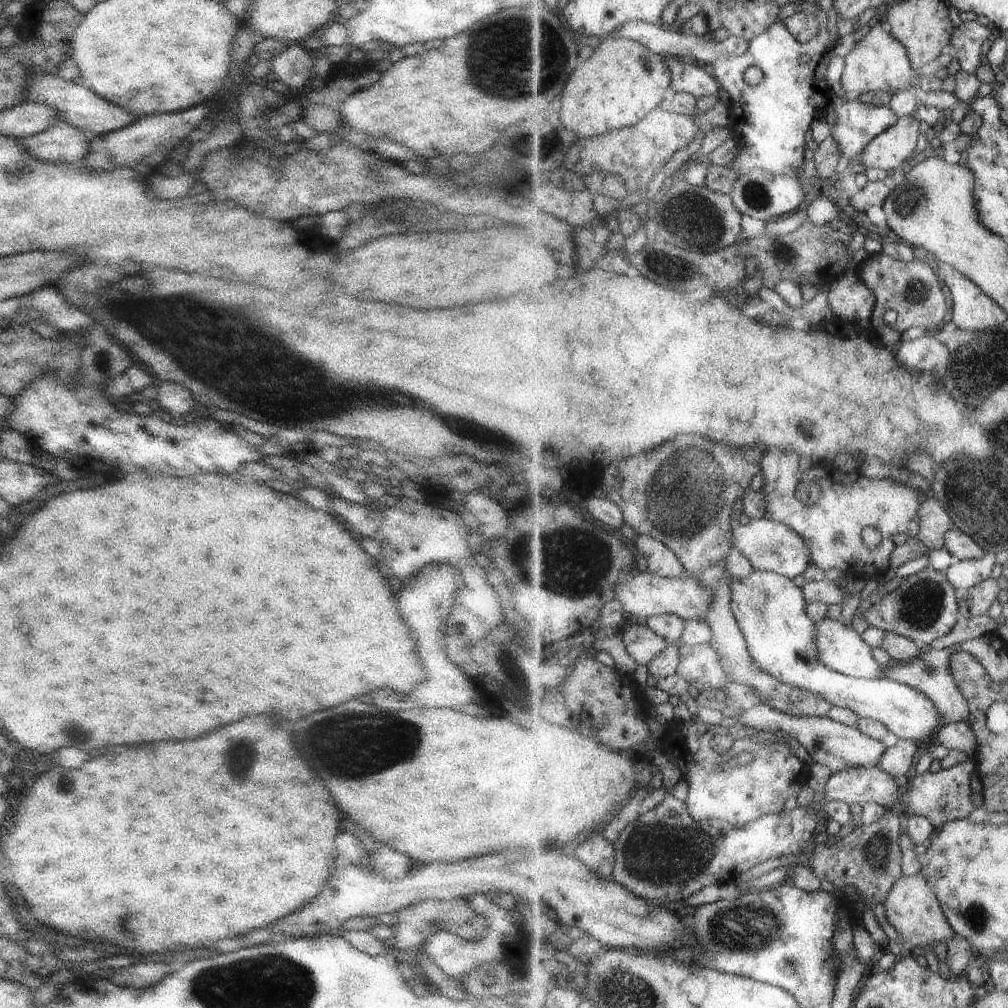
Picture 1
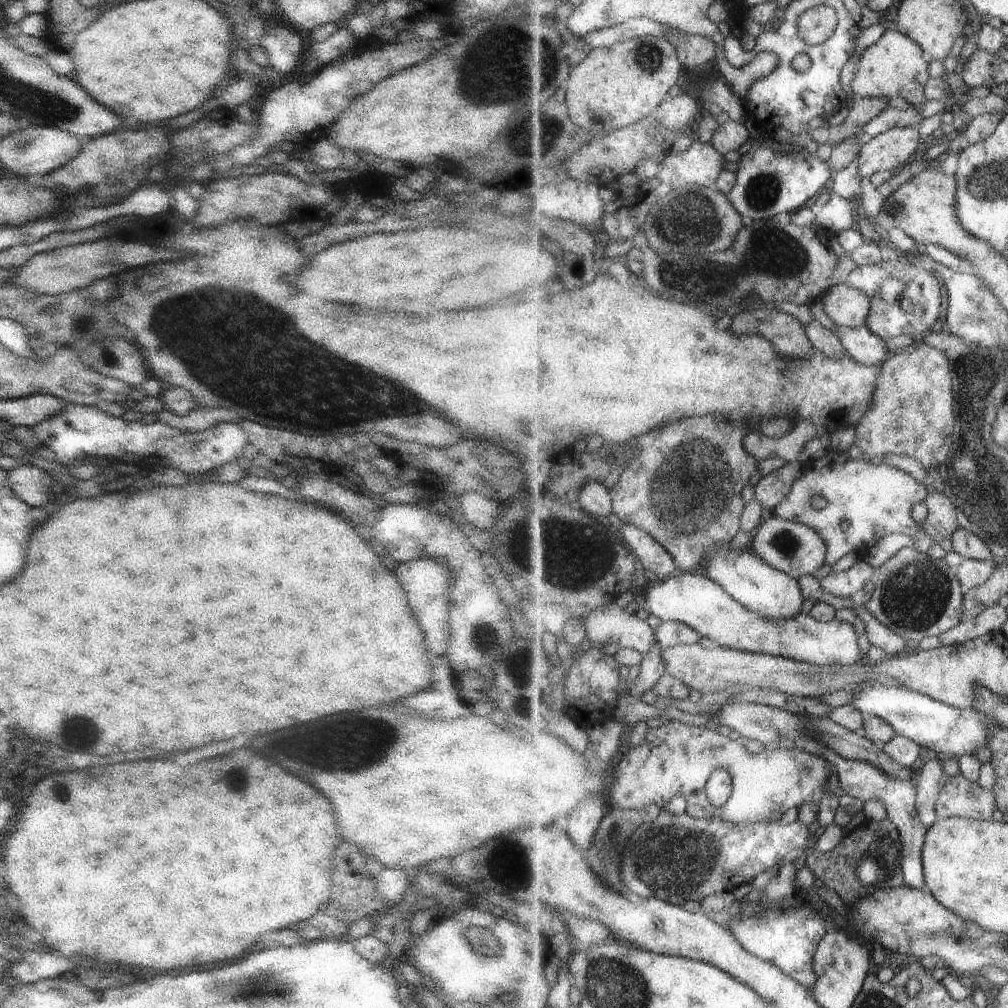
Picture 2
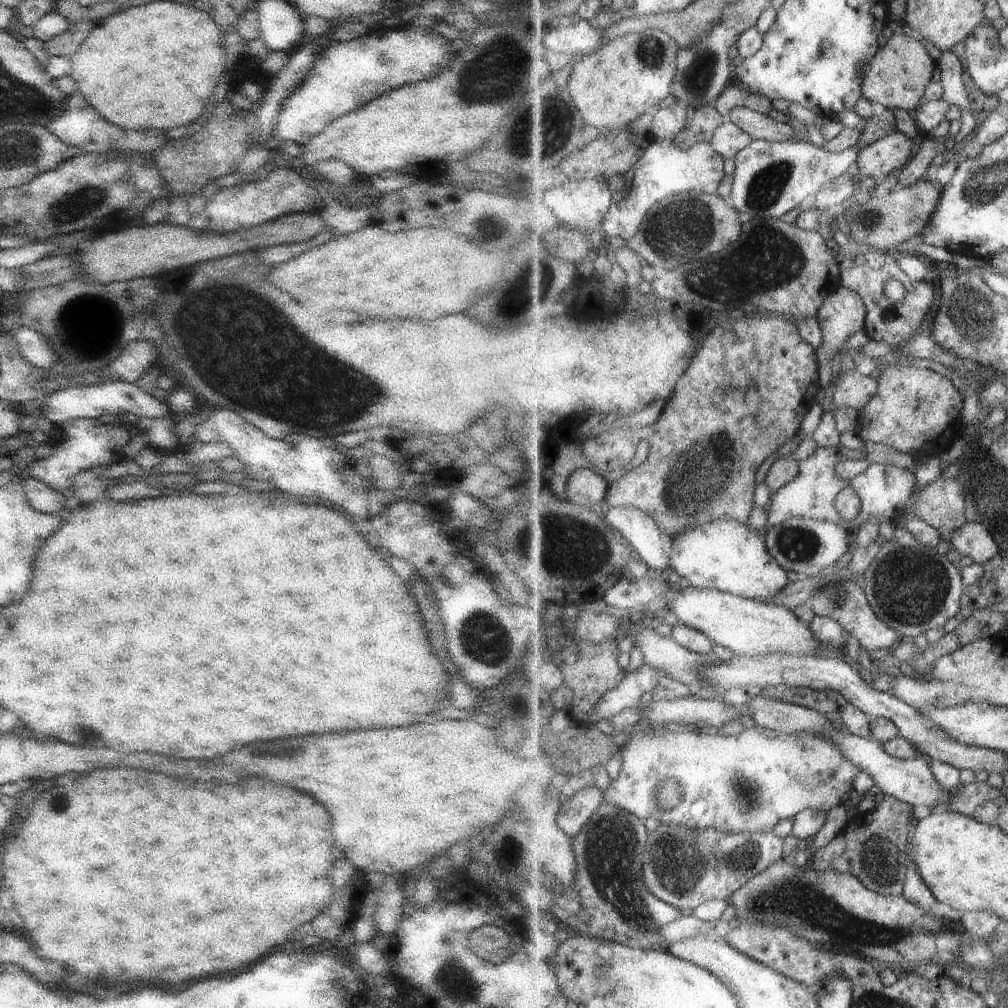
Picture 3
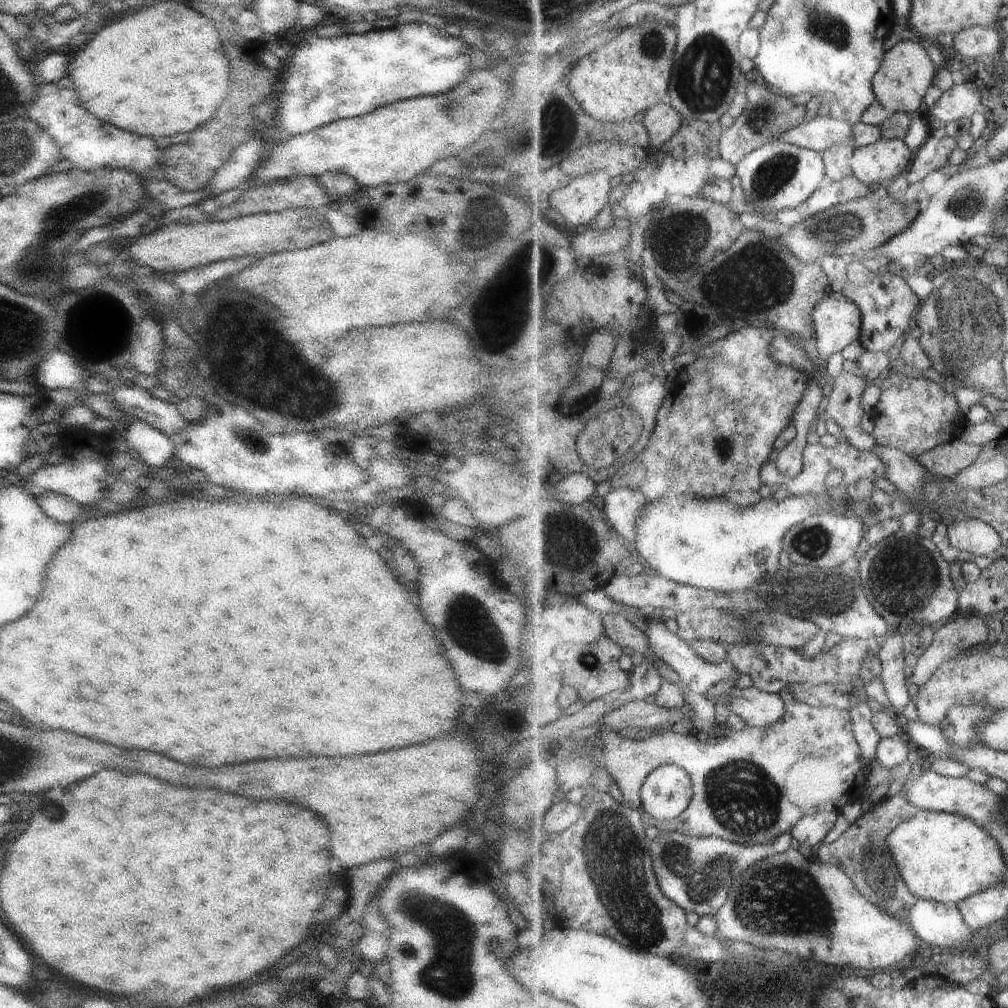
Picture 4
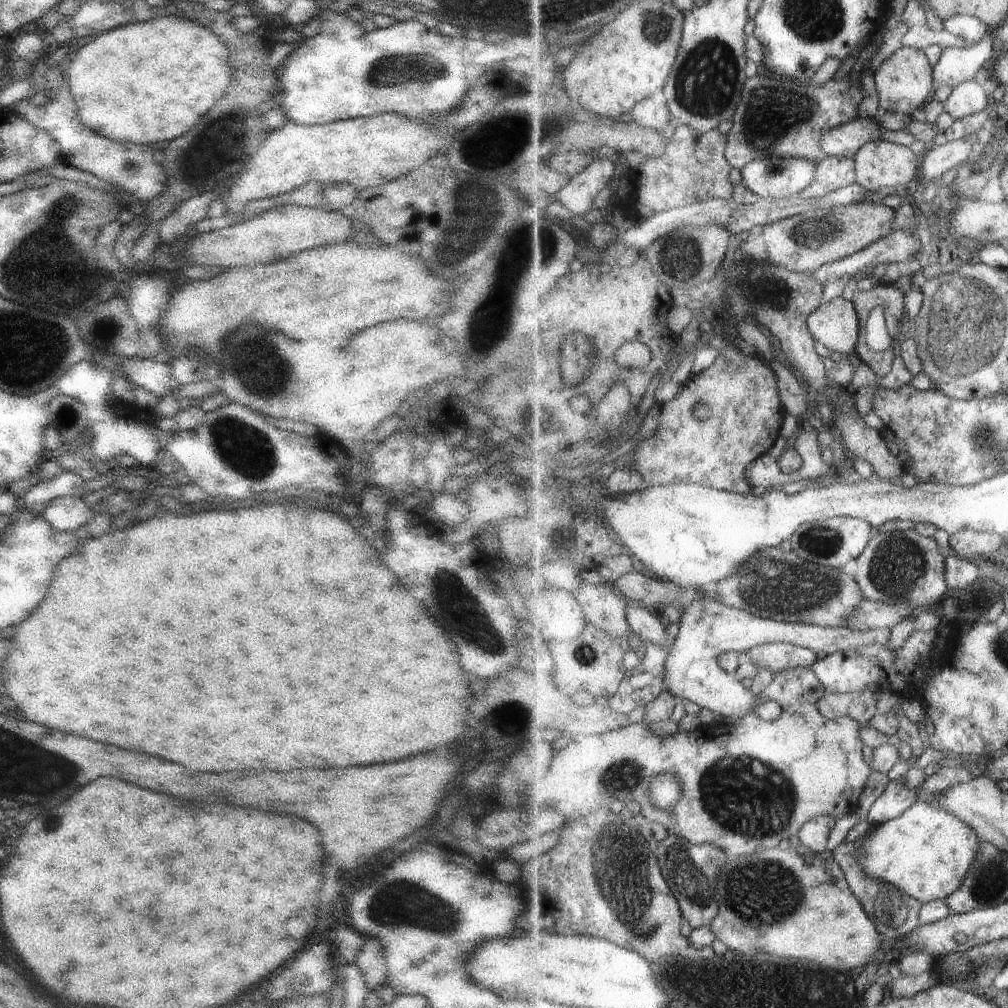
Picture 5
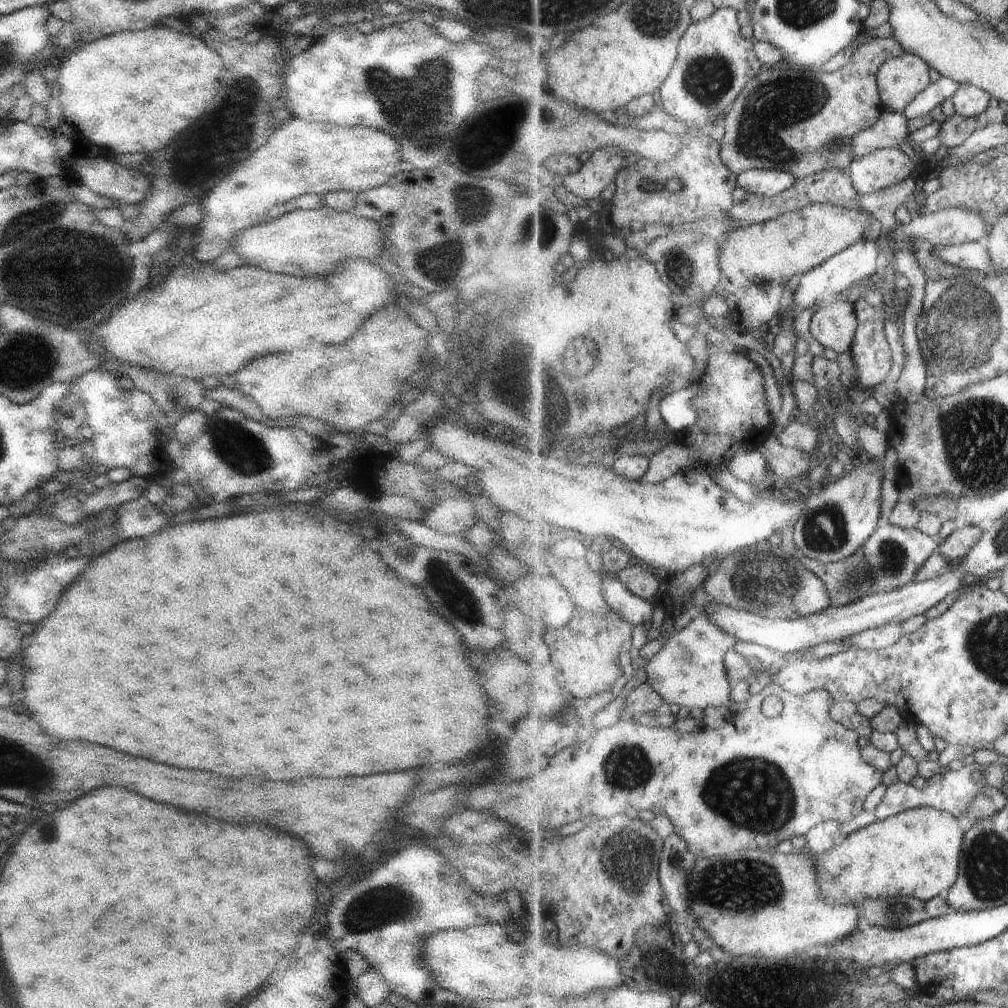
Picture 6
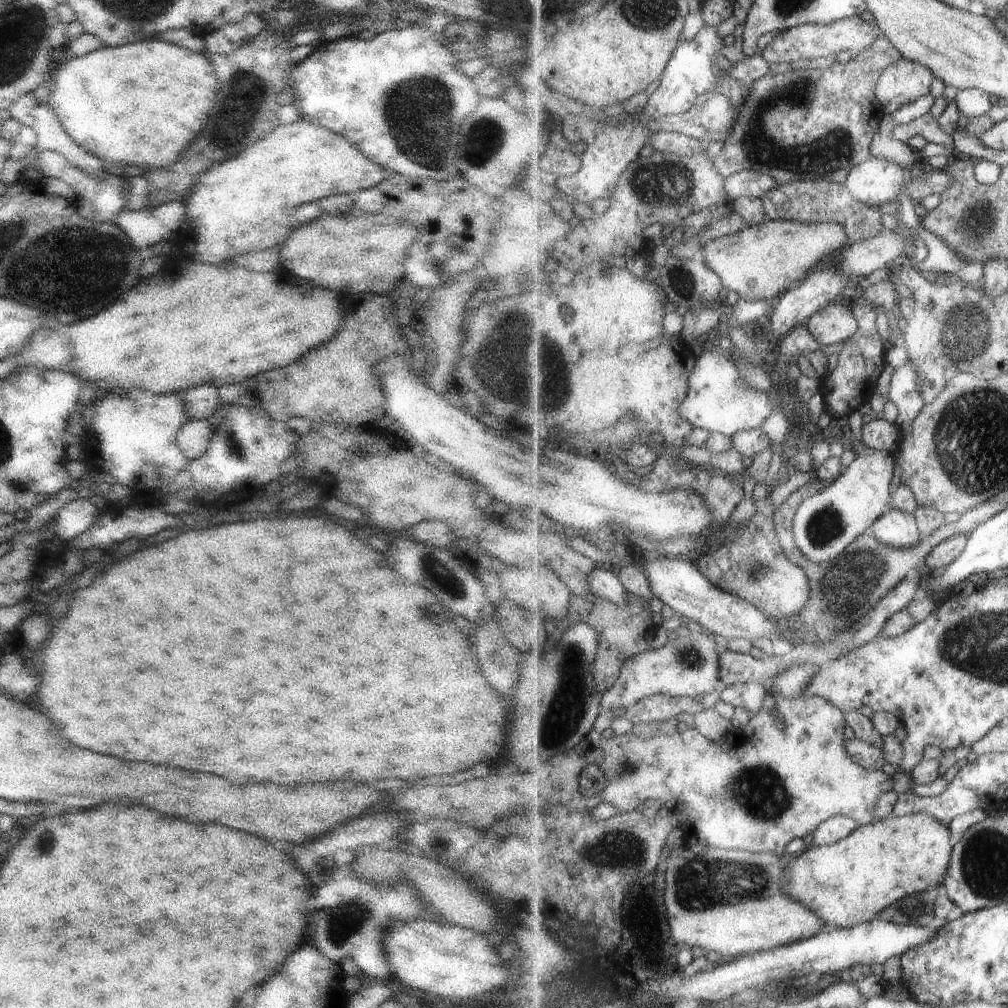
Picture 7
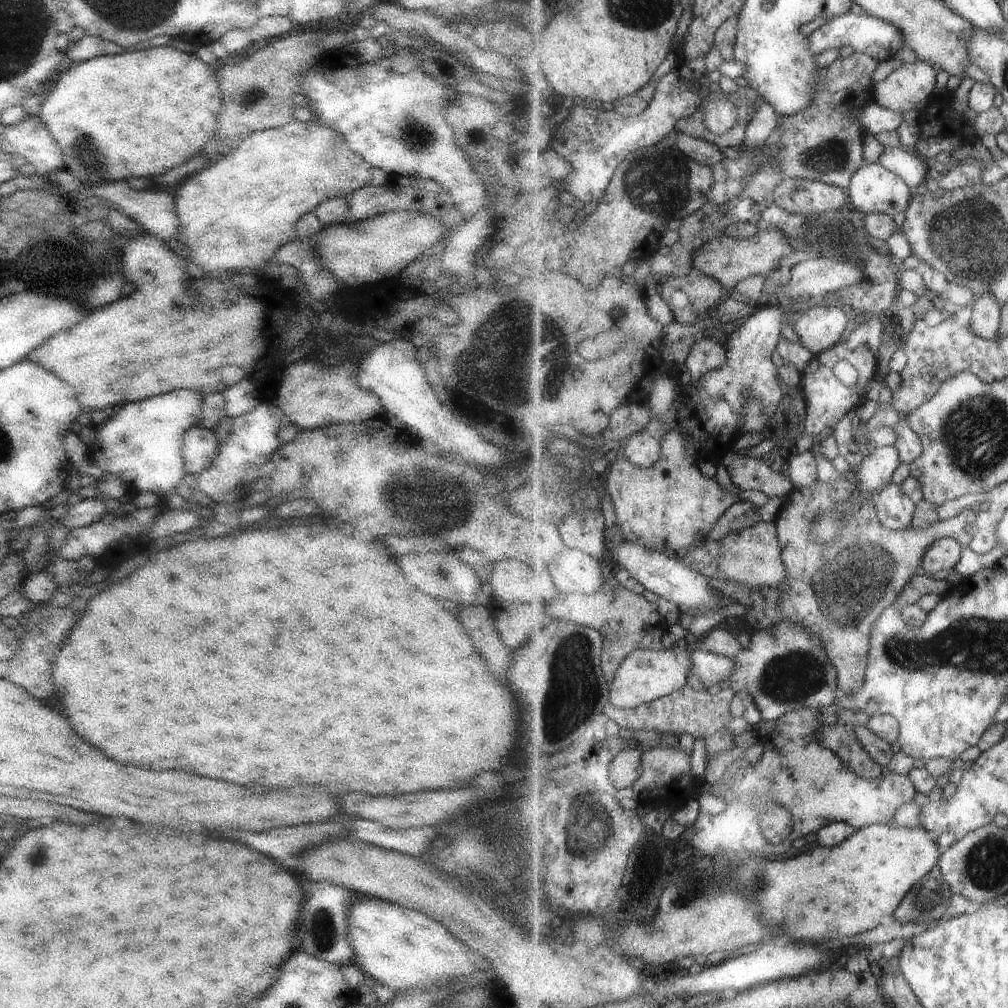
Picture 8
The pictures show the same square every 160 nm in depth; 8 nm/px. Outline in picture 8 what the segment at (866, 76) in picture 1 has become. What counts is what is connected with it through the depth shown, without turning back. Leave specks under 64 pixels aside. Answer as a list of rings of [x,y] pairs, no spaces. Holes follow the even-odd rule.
[[[923,60],[898,63],[891,73],[875,84],[874,100],[902,113],[914,110],[934,95],[937,75],[938,72]]]

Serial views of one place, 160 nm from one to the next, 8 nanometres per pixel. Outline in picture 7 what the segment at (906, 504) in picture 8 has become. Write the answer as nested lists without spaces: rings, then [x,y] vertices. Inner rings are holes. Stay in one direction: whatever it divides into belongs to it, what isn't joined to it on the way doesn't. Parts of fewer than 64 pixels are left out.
[[[888,508],[886,514],[881,516],[867,533],[897,550],[915,548],[923,540],[914,514],[905,514],[891,508]]]

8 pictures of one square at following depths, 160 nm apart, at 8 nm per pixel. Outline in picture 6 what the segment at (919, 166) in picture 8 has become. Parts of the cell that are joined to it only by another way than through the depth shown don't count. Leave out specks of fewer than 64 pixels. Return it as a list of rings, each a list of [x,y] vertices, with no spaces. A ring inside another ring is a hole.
[[[885,110],[872,127],[854,136],[852,147],[857,158],[887,147],[901,148],[903,142],[912,144],[907,138],[906,119],[905,113]]]

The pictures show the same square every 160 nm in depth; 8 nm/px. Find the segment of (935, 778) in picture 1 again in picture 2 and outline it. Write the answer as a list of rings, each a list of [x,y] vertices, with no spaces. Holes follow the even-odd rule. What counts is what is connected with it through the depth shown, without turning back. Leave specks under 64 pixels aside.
[[[961,774],[950,776],[936,806],[937,821],[947,817],[967,817],[986,821],[993,818],[998,804],[995,791],[984,790],[977,781],[971,782]]]

